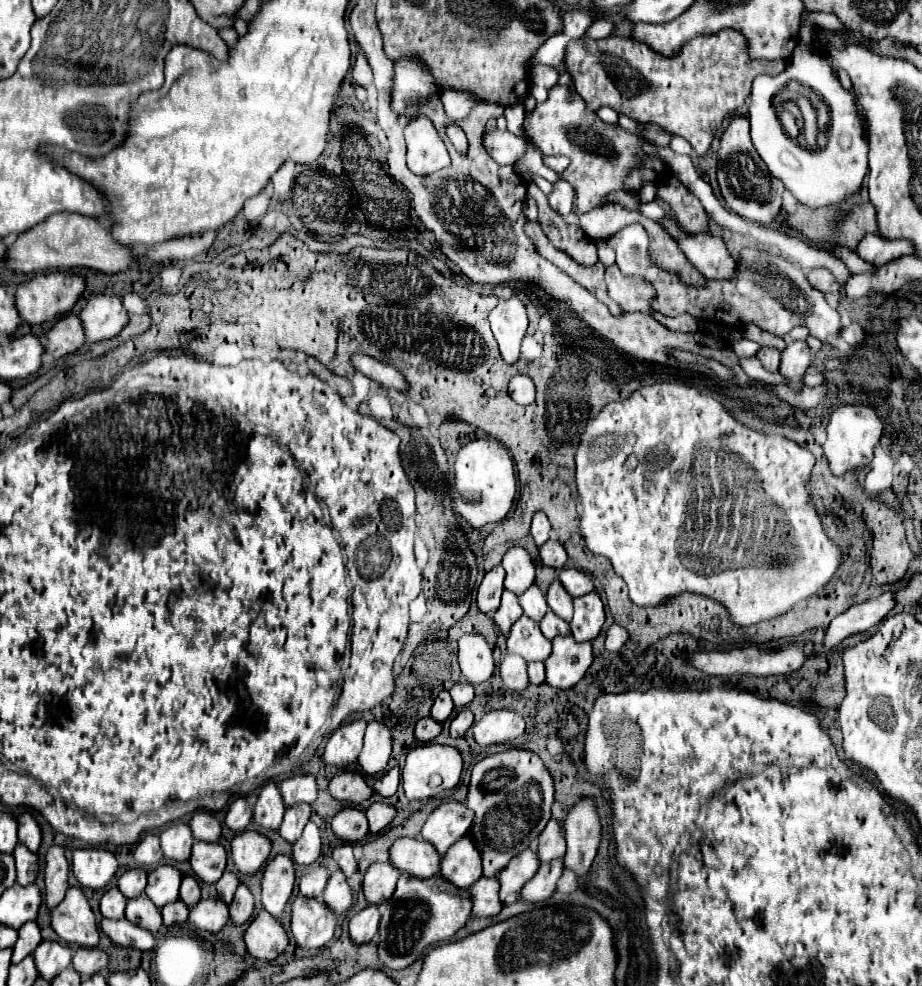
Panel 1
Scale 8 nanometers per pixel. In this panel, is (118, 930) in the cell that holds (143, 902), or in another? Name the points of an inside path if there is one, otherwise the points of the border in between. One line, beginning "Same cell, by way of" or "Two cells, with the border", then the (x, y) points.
Two cells, with the border (125, 918), (127, 919), (127, 921), (130, 921), (131, 923), (134, 923), (135, 925), (138, 925), (139, 927), (149, 930), (151, 933), (157, 935)

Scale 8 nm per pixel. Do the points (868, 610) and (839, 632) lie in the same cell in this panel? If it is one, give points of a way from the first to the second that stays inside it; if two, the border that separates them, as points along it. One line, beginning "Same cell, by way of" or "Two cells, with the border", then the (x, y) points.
Same cell, by way of (861, 623)

